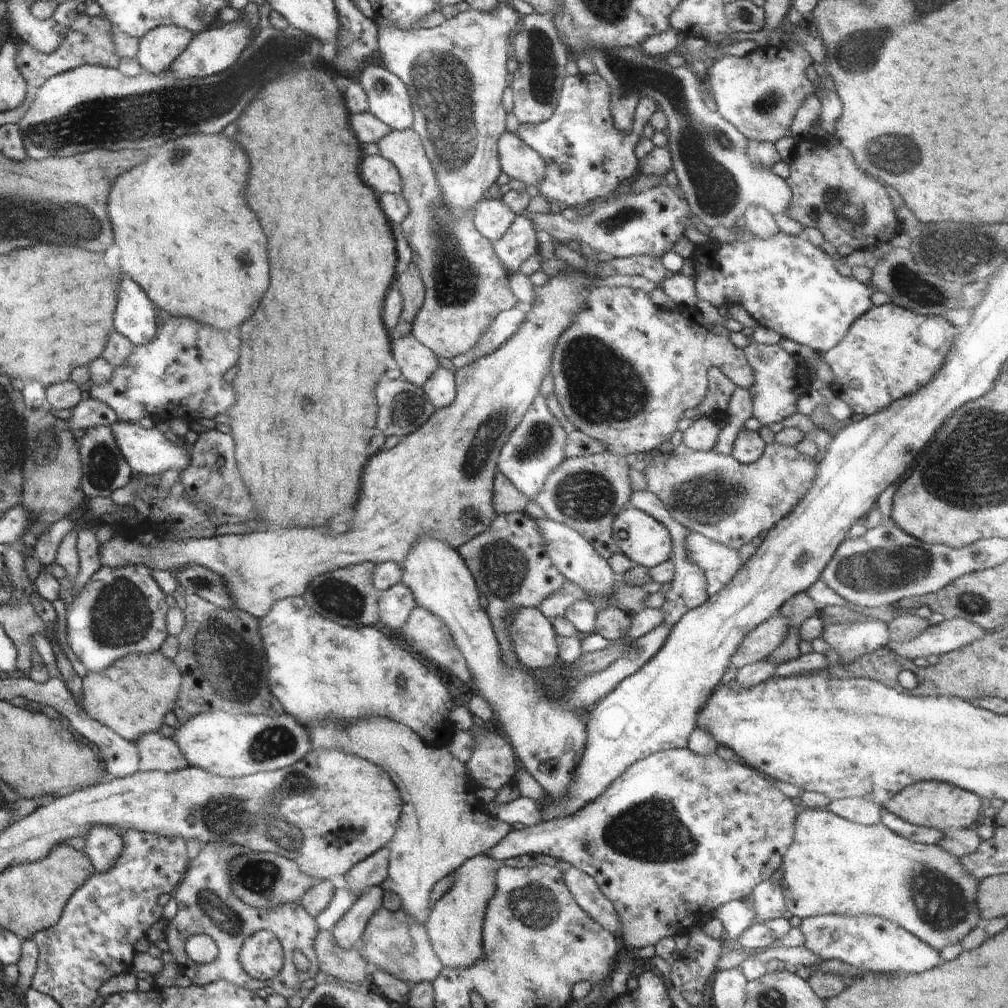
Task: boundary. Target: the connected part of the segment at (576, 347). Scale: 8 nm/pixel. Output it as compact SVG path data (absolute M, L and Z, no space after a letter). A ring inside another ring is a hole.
M623 286L594 287L583 301L585 307L577 314L574 322L559 336L551 358L551 374L554 380L553 396L556 396L566 418L572 422L574 428L605 444L606 451L610 451L612 454L626 456L627 454L656 452L655 448L658 444L668 442L672 433L677 430L678 421L684 418L684 412L690 408L698 408L699 404L706 398L709 388L707 372L710 367L718 367L737 387L749 389L755 383L753 370L748 364L744 351L736 347L728 337L730 331L722 323L718 324L706 320L697 306L681 305L671 311L655 305L650 299L650 295L643 290Z

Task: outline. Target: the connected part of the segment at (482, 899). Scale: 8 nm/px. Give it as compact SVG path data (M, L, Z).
M484 853L469 858L453 872L449 891L428 912L423 922L436 956L444 967L468 968L483 956L483 920L496 890L496 871L503 861Z

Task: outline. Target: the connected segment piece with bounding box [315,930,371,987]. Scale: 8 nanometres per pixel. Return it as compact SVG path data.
M319 930L316 935L315 952L318 957L319 970L326 972L329 979L336 980L354 987L370 982L370 972L362 960L361 954L354 949L346 950L335 942L333 931Z

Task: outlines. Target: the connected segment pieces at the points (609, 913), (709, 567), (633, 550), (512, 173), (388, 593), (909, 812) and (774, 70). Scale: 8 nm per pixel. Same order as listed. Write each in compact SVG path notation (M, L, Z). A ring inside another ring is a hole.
M564 866L563 879L568 885L574 900L603 928L613 932L614 936L621 936L620 923L616 909L612 906L594 879L585 872L572 866Z
M689 531L685 536L684 548L688 560L704 573L710 595L730 583L733 574L744 564L737 550L694 531Z
M626 506L615 516L612 536L619 550L632 559L636 565L642 565L644 568L651 569L658 566L666 559L671 558L673 552L673 539L664 525L634 507Z
M505 130L498 139L500 166L504 174L530 186L538 186L545 173L544 159L516 133Z
M404 583L391 586L379 598L380 627L386 632L398 633L416 607L413 592Z
M920 782L920 784L904 788L900 794L896 794L888 800L884 808L912 824L945 831L946 829L974 827L979 823L980 817L982 817L981 811L985 805L986 803L983 800L980 802L980 798L976 794L956 788L952 784Z
M797 41L793 48L787 46L771 47L769 44L758 47L742 57L725 55L722 59L709 62L704 86L716 101L717 111L732 123L747 139L775 143L790 133L790 125L796 111L806 100L808 94L815 92L816 86L806 77L806 68L813 64L812 57Z

